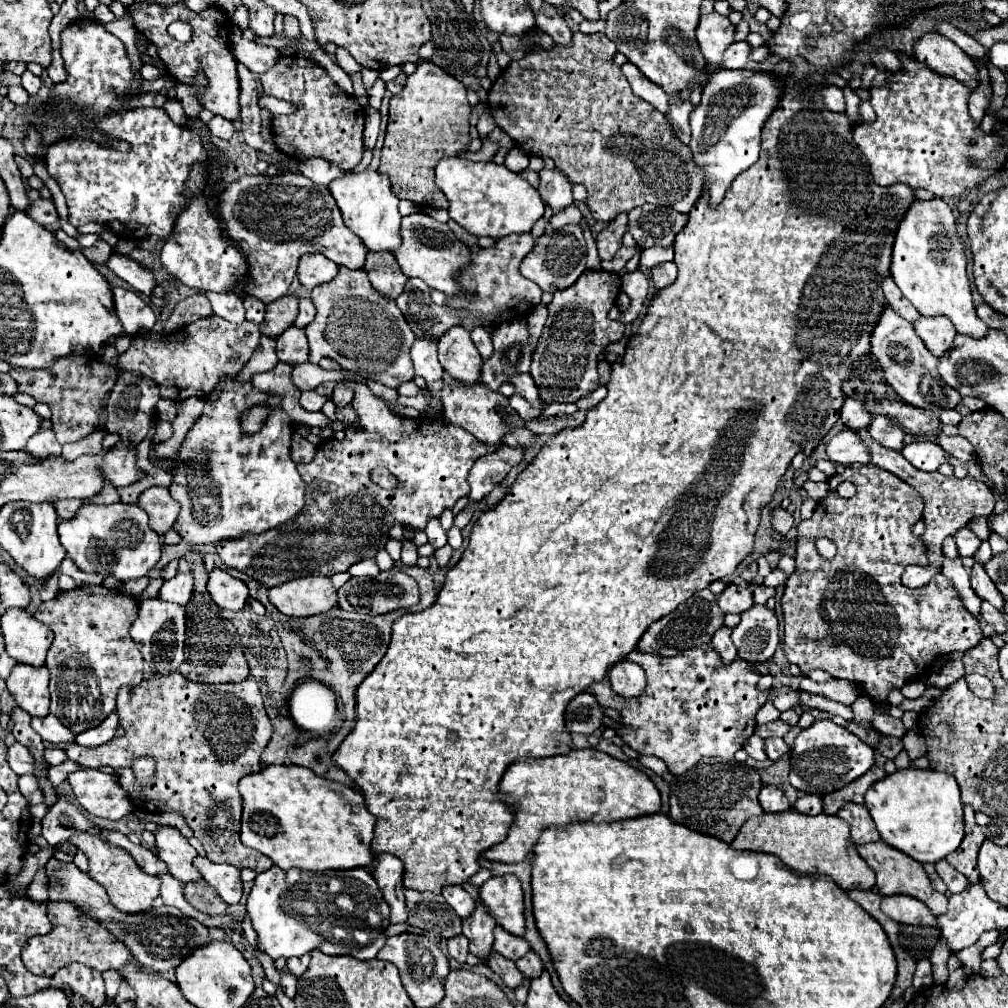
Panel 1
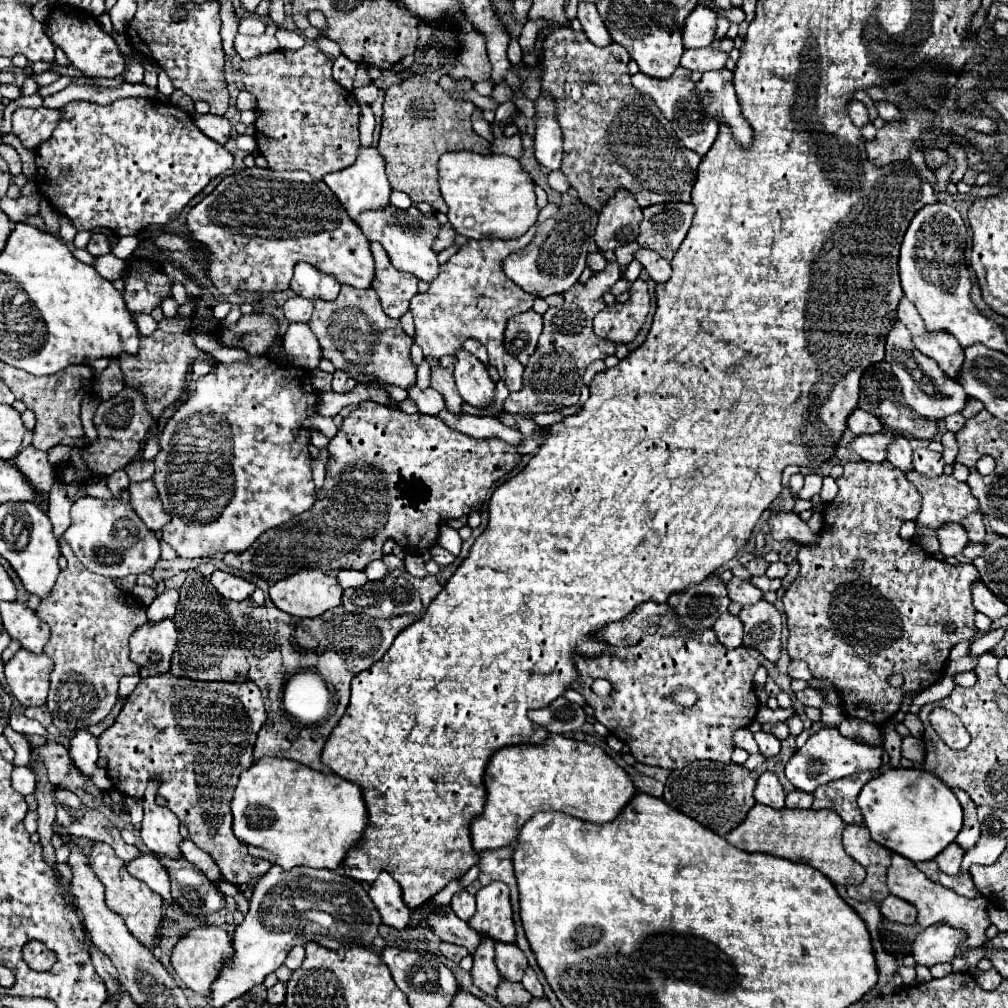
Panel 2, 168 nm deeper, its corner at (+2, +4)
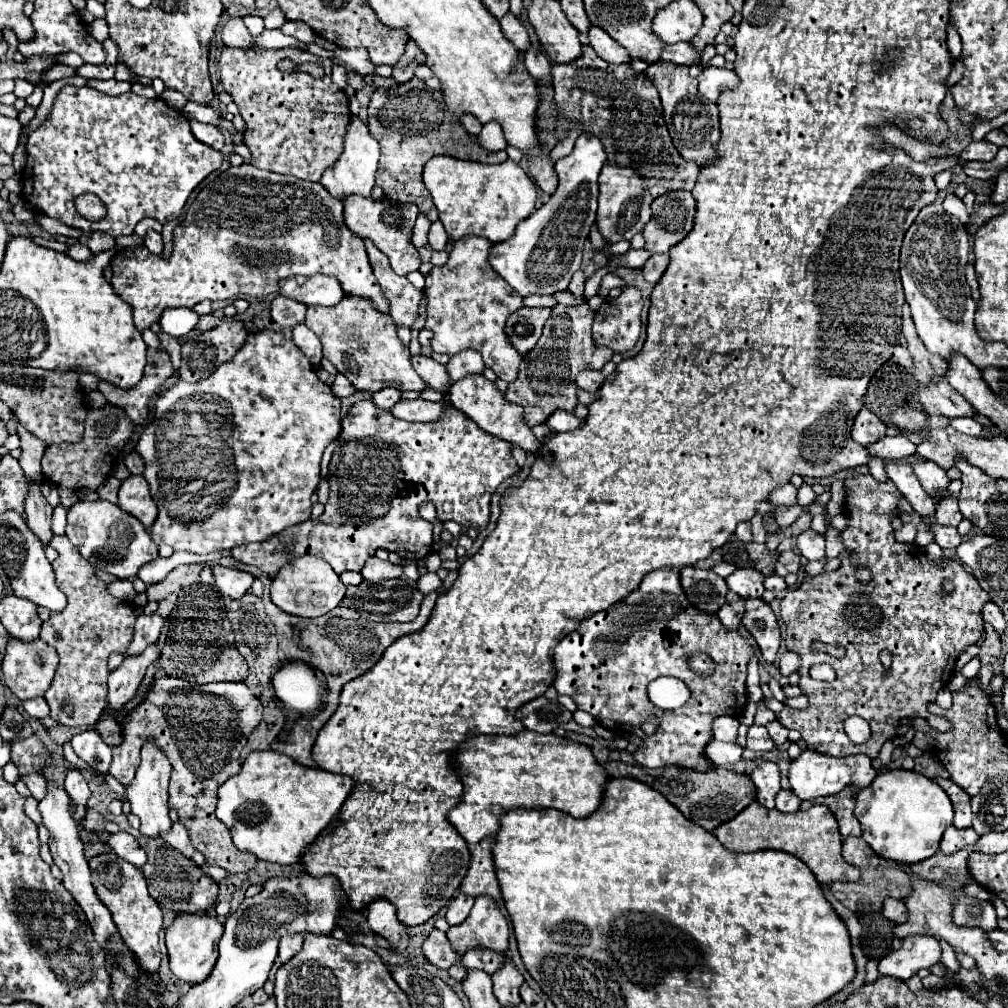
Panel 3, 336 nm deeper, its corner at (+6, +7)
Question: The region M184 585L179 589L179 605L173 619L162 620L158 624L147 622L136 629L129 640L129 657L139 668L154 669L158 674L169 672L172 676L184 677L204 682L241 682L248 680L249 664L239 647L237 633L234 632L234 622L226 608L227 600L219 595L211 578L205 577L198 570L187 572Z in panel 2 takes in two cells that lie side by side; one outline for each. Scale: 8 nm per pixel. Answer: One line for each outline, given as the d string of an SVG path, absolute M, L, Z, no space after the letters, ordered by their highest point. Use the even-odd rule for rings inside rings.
M198 570L187 572L184 585L179 589L179 605L173 618L178 633L177 646L170 660L169 673L204 682L241 682L248 680L249 664L239 647L234 622L226 608L227 600L219 595L211 578Z
M173 619L158 624L147 622L136 629L129 640L129 657L139 668L154 669L158 674L170 670L178 633Z

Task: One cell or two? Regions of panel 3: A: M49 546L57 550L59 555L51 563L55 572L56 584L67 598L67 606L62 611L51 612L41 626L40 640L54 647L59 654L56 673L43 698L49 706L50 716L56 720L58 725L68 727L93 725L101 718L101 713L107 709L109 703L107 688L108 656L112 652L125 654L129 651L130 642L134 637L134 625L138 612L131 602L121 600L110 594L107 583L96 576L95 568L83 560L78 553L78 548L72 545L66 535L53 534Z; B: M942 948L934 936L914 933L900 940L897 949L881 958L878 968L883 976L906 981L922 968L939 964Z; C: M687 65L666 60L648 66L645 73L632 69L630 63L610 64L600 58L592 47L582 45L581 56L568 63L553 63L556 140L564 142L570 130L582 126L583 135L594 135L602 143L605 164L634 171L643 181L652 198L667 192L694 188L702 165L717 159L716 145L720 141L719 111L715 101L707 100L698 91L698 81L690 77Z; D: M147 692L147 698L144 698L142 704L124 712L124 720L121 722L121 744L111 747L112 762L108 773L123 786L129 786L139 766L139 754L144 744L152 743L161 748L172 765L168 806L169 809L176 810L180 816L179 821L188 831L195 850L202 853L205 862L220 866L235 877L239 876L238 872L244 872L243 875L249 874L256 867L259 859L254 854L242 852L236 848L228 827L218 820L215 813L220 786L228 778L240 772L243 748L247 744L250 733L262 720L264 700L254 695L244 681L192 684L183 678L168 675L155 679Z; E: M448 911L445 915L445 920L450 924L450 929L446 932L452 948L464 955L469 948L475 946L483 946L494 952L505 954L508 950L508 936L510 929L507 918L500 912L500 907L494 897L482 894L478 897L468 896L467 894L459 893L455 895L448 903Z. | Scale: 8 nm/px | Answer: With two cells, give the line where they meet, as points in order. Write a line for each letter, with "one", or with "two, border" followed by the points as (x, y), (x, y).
A: one
B: one
C: two, border (645, 73), (658, 94), (663, 120), (674, 147), (685, 159), (692, 160), (699, 167)
D: one
E: two, border (475, 897), (467, 916), (460, 923), (450, 926)

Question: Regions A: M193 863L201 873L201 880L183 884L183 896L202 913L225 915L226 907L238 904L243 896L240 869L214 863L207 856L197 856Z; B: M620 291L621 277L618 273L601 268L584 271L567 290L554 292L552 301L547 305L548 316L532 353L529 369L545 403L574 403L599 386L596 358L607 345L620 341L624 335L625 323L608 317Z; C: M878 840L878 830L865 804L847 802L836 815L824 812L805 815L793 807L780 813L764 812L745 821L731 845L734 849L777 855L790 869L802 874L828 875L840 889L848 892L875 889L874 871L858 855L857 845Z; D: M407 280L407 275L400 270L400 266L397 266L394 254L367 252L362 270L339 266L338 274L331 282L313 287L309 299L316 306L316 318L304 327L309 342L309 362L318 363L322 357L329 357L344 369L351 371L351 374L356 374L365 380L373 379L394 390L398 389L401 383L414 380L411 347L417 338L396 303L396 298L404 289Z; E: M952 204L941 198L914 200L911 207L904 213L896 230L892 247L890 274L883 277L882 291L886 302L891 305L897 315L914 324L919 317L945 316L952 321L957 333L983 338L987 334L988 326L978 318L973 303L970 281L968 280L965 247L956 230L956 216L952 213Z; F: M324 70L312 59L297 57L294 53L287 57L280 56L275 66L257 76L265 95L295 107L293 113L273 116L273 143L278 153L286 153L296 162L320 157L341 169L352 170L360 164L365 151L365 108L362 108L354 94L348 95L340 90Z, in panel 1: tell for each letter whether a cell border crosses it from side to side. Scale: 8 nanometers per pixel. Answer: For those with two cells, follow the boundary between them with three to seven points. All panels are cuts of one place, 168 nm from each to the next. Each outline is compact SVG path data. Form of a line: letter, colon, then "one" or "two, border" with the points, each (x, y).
A: two, border (201, 878), (216, 891), (228, 905)
B: one
C: two, border (836, 816), (839, 816), (850, 828), (850, 836), (856, 846)
D: two, border (364, 268), (368, 281), (386, 297), (395, 300)
E: two, border (891, 273), (895, 284), (903, 296), (921, 315)
F: one

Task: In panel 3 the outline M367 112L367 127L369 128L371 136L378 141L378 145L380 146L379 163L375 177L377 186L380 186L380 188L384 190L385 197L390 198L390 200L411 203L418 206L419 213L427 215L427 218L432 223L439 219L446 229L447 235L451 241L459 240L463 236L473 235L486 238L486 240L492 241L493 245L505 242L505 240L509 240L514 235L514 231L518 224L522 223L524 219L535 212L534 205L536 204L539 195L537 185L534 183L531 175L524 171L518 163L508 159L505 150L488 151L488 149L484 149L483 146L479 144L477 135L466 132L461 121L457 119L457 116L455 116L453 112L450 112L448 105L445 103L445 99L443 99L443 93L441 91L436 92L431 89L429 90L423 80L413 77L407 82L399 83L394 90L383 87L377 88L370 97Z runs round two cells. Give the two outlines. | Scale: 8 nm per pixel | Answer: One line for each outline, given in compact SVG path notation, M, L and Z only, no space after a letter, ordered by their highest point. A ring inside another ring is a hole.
M416 77L399 83L394 90L377 88L370 97L367 112L367 127L380 146L375 177L377 186L384 190L385 197L390 200L418 206L419 213L427 215L432 223L439 219L438 209L423 179L424 165L430 158L448 155L487 164L508 159L505 150L484 149L477 135L466 132L457 116L450 112L443 93L429 90L426 83Z
M437 155L430 158L424 165L423 179L426 188L430 192L432 201L436 205L439 220L446 229L451 241L456 241L463 236L473 235L498 244L509 240L519 223L535 212L534 205L539 197L537 185L529 173L510 159L499 163L487 164L472 160L461 160L454 156Z

